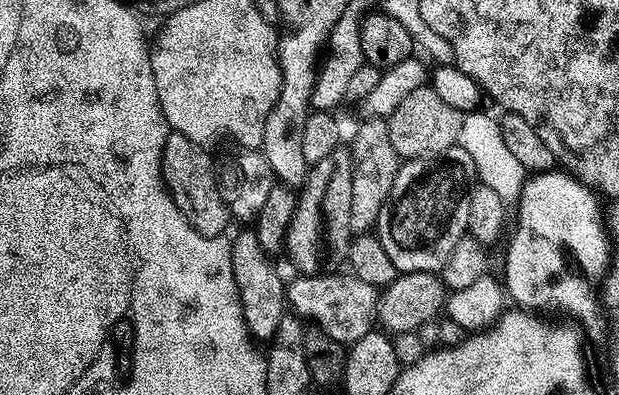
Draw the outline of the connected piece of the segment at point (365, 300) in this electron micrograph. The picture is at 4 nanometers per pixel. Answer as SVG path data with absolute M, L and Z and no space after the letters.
M330 272L327 276L318 275L298 274L294 281L291 279L287 283L286 302L293 315L306 322L314 321L318 328L328 334L328 338L336 338L336 342L344 346L364 338L364 334L371 332L376 324L379 289L368 282L360 282L360 278L352 274L341 276L338 272Z

